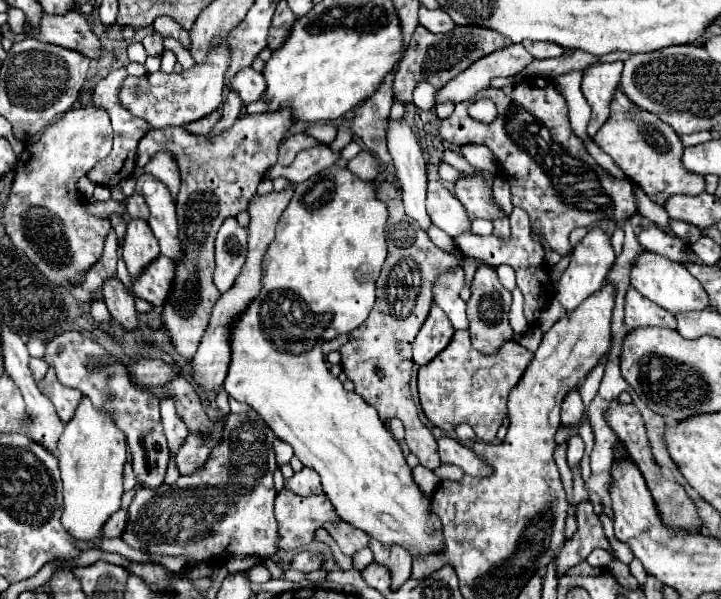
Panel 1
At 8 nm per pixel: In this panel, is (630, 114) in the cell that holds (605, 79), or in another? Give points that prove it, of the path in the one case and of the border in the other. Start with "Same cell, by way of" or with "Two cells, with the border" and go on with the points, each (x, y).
Two cells, with the border (593, 138), (600, 130), (600, 127), (603, 127), (604, 123), (608, 121), (609, 116), (611, 116), (613, 96), (620, 89)

